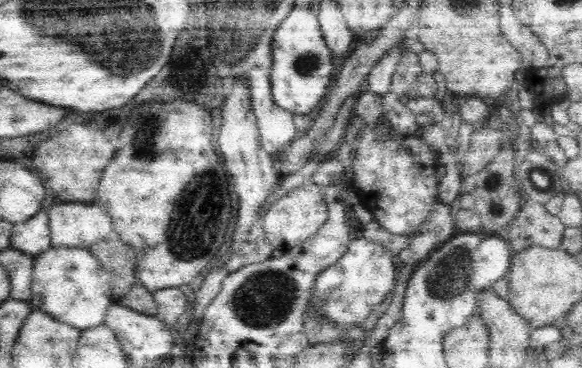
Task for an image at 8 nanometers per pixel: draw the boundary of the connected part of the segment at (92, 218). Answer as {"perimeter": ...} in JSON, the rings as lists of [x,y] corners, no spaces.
{"perimeter":[[[56,200],[48,209],[48,216],[53,248],[87,248],[113,233],[111,217],[99,205],[89,205],[87,201]]]}

